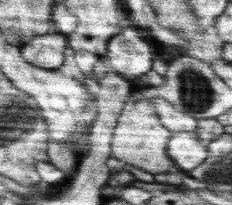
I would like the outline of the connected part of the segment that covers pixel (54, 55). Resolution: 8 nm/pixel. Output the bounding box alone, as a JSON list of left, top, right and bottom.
[21,33,67,69]

